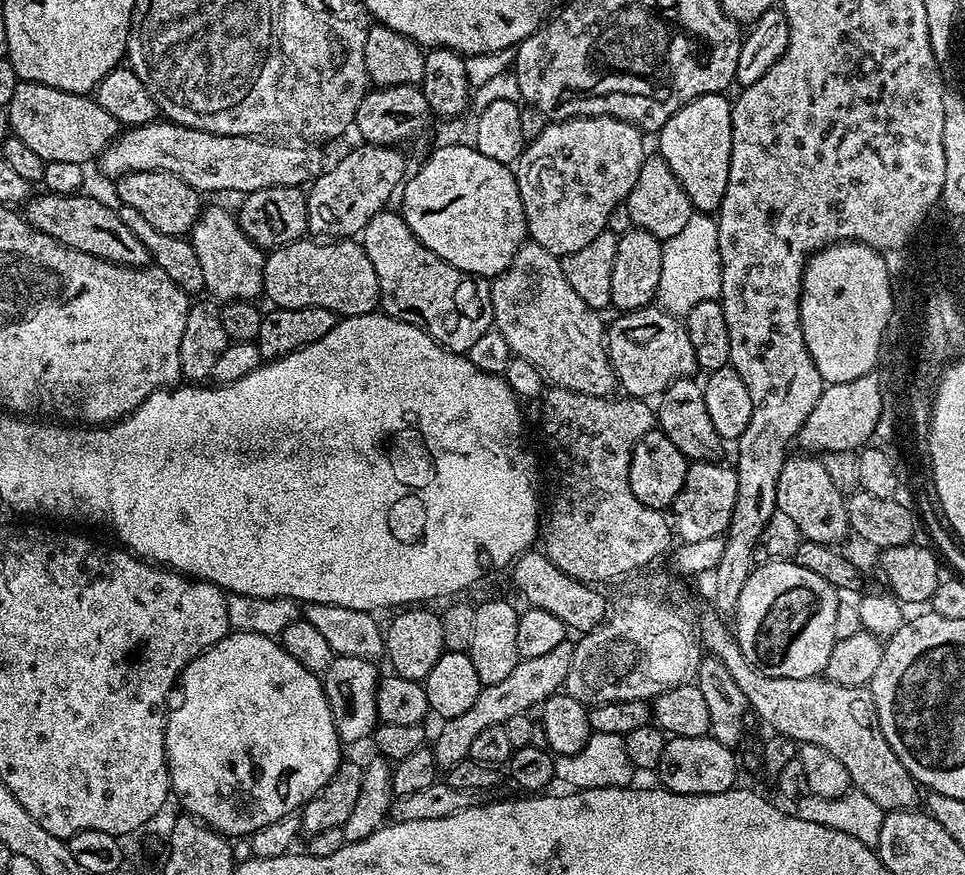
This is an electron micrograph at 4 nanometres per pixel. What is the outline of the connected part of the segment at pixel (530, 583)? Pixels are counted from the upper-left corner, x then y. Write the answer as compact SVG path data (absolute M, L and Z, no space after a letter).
M529 550L519 556L511 565L512 584L528 599L527 603L534 608L550 610L554 618L562 618L562 622L573 633L583 634L593 632L597 626L603 624L610 611L609 601L604 601L604 596L599 587L584 584L573 576L568 576L550 558L540 550Z

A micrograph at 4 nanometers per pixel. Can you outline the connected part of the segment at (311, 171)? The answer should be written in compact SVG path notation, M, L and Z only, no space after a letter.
M157 118L150 124L137 124L121 131L116 139L111 140L106 150L100 153L98 165L104 176L119 178L131 172L165 172L174 174L186 182L195 192L240 192L247 194L263 188L295 188L307 185L316 179L322 171L320 152L316 146L297 146L292 142L273 142L268 138L255 136L223 136L206 130L198 130L190 126L175 124L167 118Z

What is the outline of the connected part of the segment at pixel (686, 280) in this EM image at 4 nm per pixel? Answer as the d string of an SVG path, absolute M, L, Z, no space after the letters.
M694 214L674 238L663 241L662 274L658 278L656 300L659 307L677 318L687 317L698 302L719 300L722 290L722 266L718 250L718 226L708 214Z

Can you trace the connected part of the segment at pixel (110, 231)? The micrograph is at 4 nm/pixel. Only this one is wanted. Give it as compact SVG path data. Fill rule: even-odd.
M47 190L41 193L41 196L29 196L22 208L22 215L31 228L54 238L62 246L102 258L111 264L120 264L124 268L149 267L150 257L146 246L142 246L142 242L126 227L126 222L122 222L115 207L111 208L85 194L63 196Z

